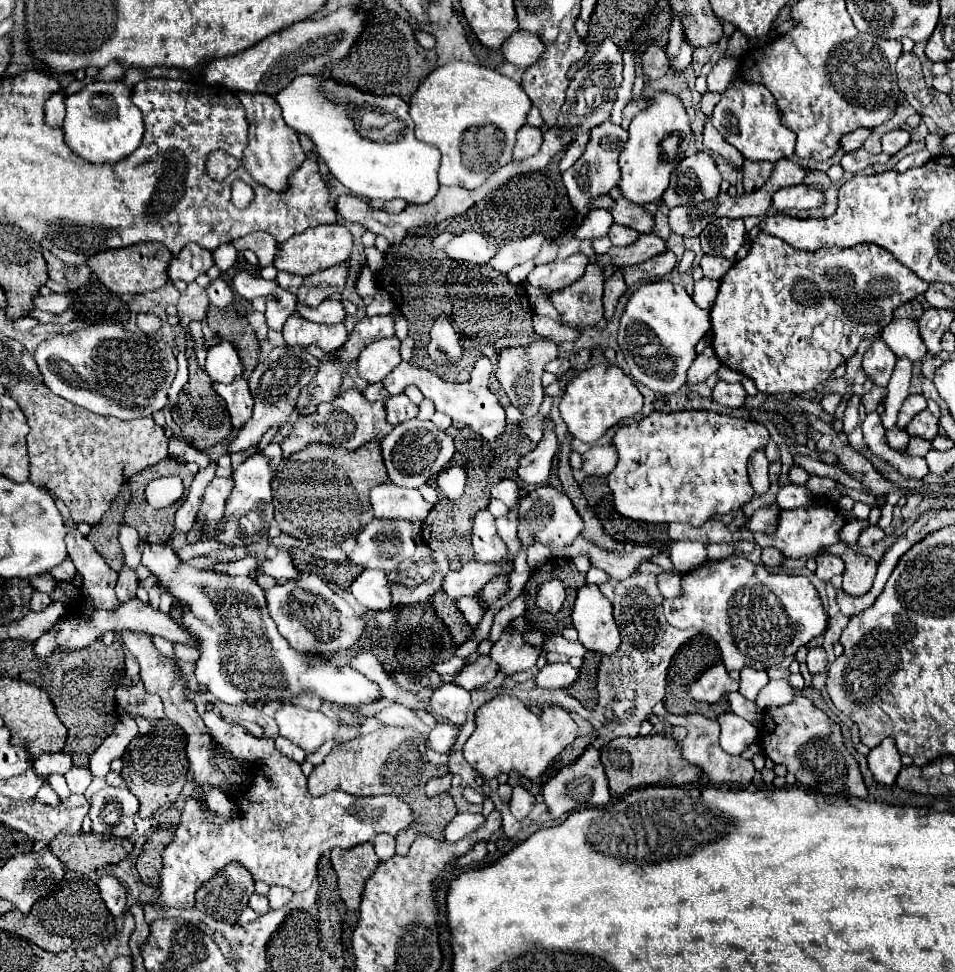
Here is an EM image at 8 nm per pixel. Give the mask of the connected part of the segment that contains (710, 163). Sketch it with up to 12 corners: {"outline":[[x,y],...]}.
{"outline":[[709,153],[685,157],[671,173],[667,207],[719,195]]}

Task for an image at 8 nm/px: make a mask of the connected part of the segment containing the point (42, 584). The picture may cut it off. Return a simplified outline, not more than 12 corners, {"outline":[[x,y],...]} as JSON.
{"outline":[[45,575],[29,577],[29,583],[37,591],[51,593],[55,579]]}

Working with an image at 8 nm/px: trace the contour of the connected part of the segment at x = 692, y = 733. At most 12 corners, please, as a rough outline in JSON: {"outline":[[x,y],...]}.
{"outline":[[703,715],[677,717],[689,733],[683,757],[711,783],[749,783],[751,761],[719,745],[719,723]]}

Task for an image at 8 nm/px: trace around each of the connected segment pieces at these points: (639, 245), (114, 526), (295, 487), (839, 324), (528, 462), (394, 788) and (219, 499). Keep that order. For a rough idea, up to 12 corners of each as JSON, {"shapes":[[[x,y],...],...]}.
{"shapes":[[[645,233],[633,245],[611,247],[601,267],[635,265],[667,251],[665,241]],[[123,487],[87,539],[115,571],[123,565],[117,541],[129,491]],[[379,441],[311,443],[273,477],[279,529],[315,547],[373,521]],[[759,233],[711,309],[721,365],[807,393],[923,295],[877,245]],[[549,415],[543,441],[521,457],[521,483],[541,485],[557,451],[555,423]],[[385,727],[335,747],[309,775],[309,793],[397,795],[421,829],[445,839],[457,813],[425,783],[449,773],[427,761],[415,729]],[[215,477],[207,485],[197,517],[207,521],[207,539],[233,489],[233,479]]]}

